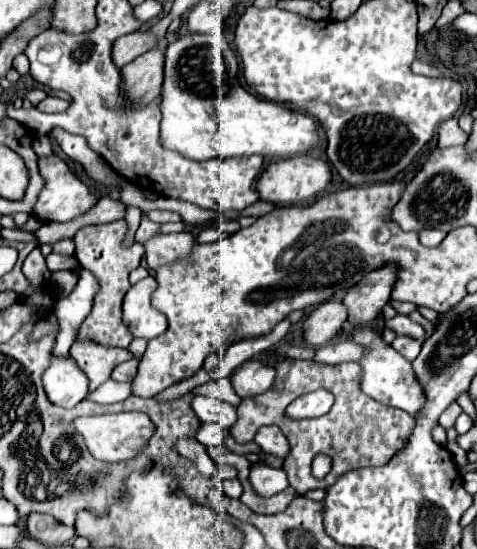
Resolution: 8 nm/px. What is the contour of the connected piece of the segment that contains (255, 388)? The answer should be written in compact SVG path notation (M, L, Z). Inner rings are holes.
M261 362L243 364L241 370L237 370L237 374L231 378L231 384L233 384L235 392L241 398L259 396L259 394L271 390L273 382L275 382L275 368L265 366Z

